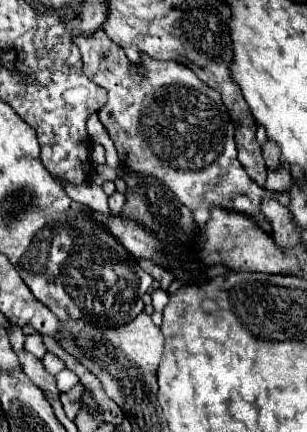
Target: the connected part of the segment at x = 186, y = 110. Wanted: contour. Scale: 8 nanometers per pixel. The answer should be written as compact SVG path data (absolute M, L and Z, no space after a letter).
M95 31L89 37L79 35L73 39L73 43L79 47L85 75L107 91L107 103L99 109L97 115L103 127L107 129L111 141L115 143L119 159L123 159L127 167L131 167L137 173L149 173L149 175L155 175L157 179L163 179L163 183L171 191L175 191L179 201L187 209L191 209L195 223L201 227L205 227L211 207L223 207L229 211L247 213L267 233L271 231L267 219L261 213L261 199L277 199L287 207L290 201L289 194L287 192L271 193L249 179L249 175L237 161L237 149L235 149L235 139L233 139L235 127L217 91L207 87L191 69L175 61L155 61L143 53L143 63L133 65L125 57L121 47L111 43L111 39L107 39L103 31L99 33Z

